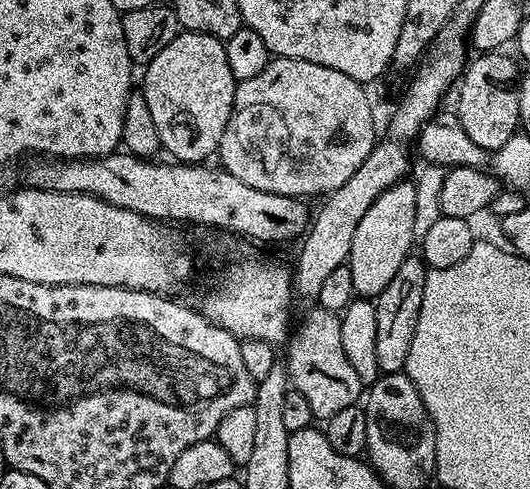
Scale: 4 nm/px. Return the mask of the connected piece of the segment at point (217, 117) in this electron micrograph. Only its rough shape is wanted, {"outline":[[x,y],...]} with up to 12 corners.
{"outline":[[181,30],[143,71],[161,148],[220,150],[238,86],[224,43]]}

